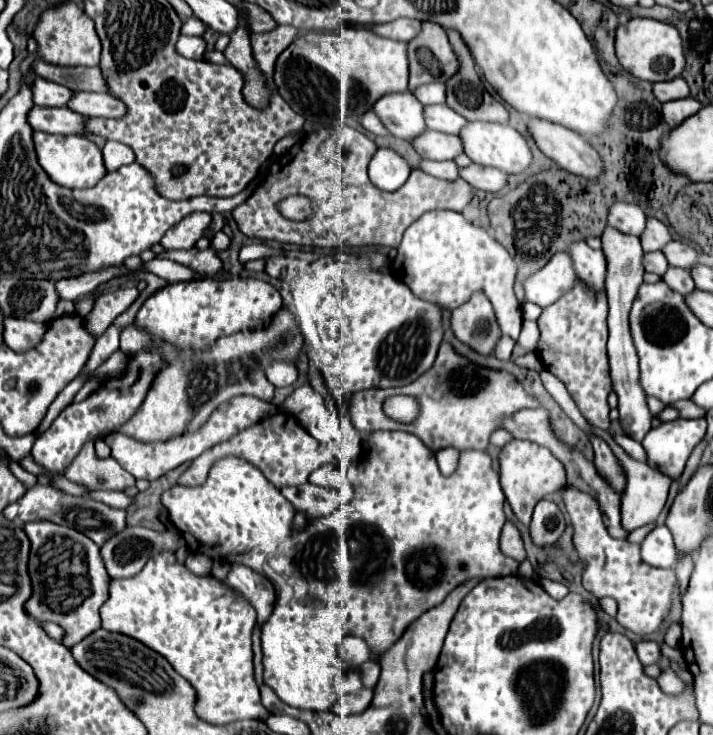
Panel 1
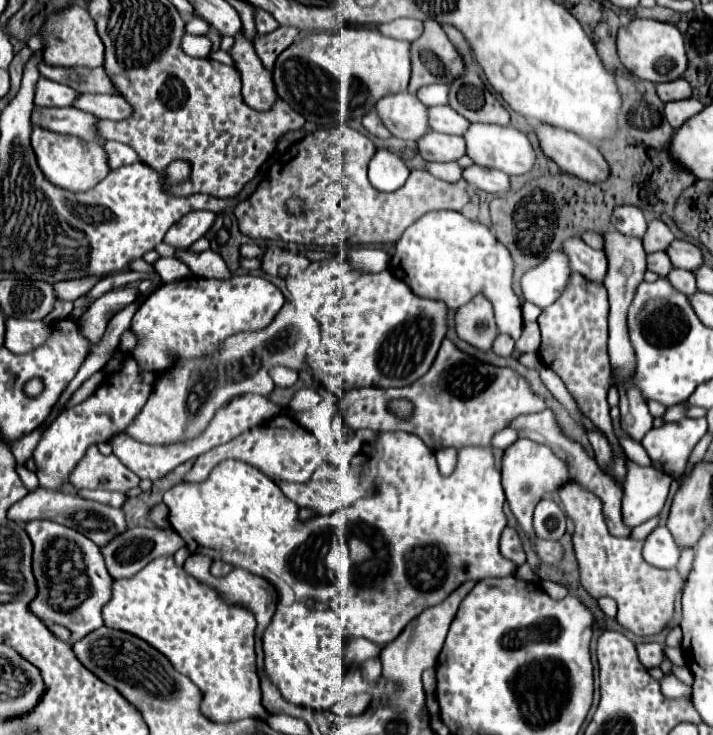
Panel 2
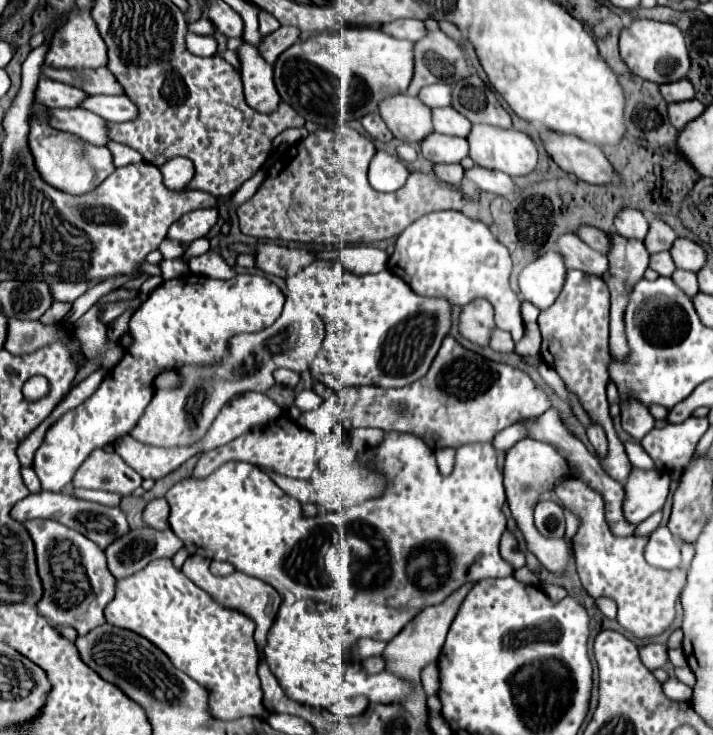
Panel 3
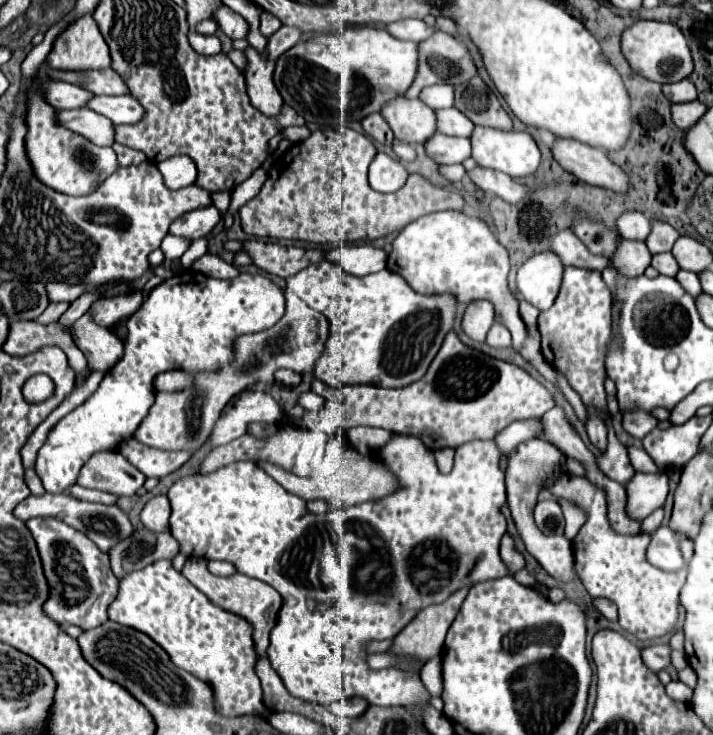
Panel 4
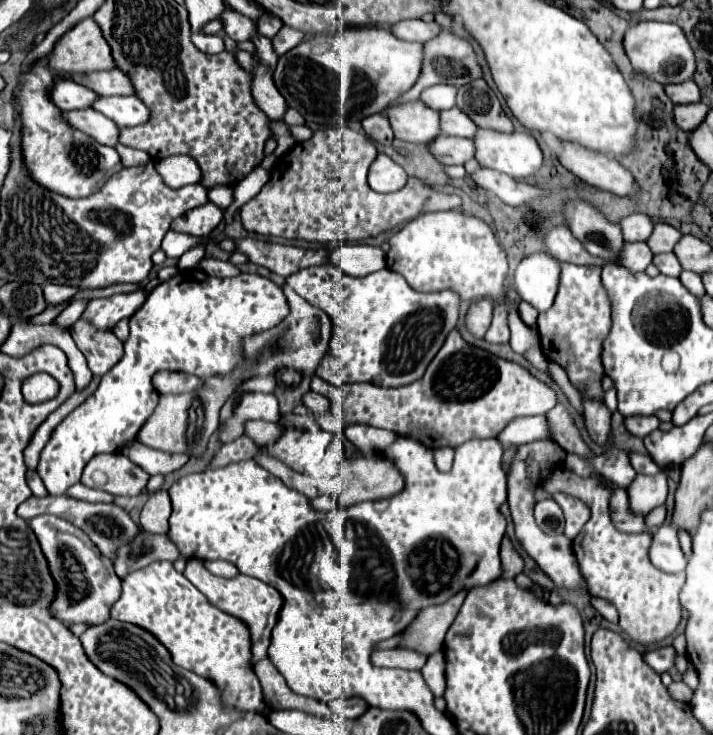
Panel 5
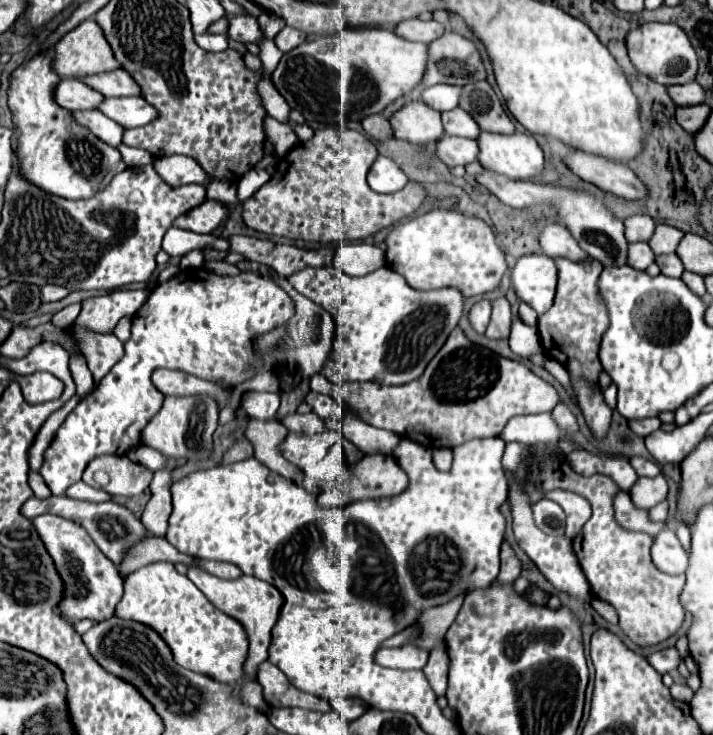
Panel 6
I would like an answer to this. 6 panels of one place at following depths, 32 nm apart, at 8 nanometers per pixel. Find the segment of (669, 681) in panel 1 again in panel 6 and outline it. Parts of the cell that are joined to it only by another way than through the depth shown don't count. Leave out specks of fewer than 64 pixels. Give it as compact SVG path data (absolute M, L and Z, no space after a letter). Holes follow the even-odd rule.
M672 684L670 694L672 694L672 698L676 698L680 702L690 702L694 696L694 692L686 684Z

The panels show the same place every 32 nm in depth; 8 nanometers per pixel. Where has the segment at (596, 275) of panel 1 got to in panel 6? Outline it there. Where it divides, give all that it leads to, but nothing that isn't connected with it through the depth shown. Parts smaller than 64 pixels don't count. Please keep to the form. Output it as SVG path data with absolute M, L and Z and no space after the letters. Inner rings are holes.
M552 224L544 228L544 232L540 234L540 244L542 244L542 252L548 256L568 258L572 262L594 260L580 248L580 244L572 238L568 228L564 228L562 224Z

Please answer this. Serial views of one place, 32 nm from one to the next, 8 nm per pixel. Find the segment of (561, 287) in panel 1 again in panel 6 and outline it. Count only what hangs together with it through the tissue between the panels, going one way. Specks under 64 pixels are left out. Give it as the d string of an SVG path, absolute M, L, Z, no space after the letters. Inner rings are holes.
M546 254L522 256L512 270L512 286L518 298L530 304L538 314L544 314L556 294L558 266Z

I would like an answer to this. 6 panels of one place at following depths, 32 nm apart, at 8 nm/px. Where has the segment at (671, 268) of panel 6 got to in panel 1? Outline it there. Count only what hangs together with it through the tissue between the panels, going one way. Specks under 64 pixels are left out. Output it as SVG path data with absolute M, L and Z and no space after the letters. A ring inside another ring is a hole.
M662 252L644 254L644 270L646 272L654 272L658 276L664 276L664 272L668 270L668 262L666 262L664 254Z

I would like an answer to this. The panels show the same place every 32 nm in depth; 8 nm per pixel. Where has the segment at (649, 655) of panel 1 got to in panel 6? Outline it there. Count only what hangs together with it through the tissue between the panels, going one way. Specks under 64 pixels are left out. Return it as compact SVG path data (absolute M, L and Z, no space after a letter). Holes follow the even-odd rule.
M664 648L664 650L658 650L658 652L652 652L648 658L648 664L660 672L660 674L666 674L674 668L678 668L678 662L680 662L680 654L676 648Z

